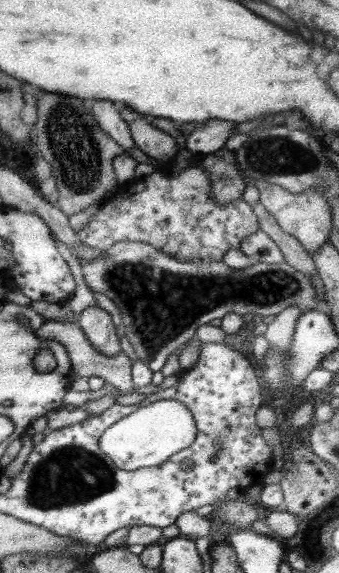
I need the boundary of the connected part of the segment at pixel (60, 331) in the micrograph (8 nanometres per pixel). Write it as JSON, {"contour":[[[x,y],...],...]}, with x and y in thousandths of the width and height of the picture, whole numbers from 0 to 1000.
{"contour":[[[133,558],[130,567],[112,572],[103,579],[118,590],[165,590],[177,595],[177,600],[189,600],[201,607],[201,621],[206,621],[206,634],[212,635],[212,651],[248,656],[248,658],[298,658],[313,670],[333,672],[348,677],[363,689],[395,686],[395,667],[389,667],[386,656],[386,635],[389,630],[378,621],[354,613],[348,620],[336,623],[313,623],[301,616],[289,616],[265,595],[254,592],[254,585],[242,581],[242,574],[230,571],[227,560],[147,560]]]}

